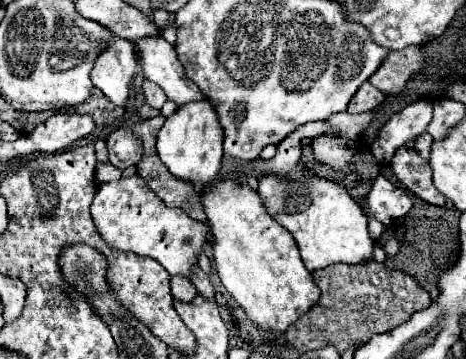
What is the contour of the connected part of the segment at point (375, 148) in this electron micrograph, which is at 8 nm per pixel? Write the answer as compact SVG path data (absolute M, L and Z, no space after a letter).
M430 101L412 103L410 107L396 113L394 119L380 129L378 139L372 143L372 155L376 157L378 163L390 163L394 151L400 145L414 141L418 135L422 135L430 121L432 103Z

